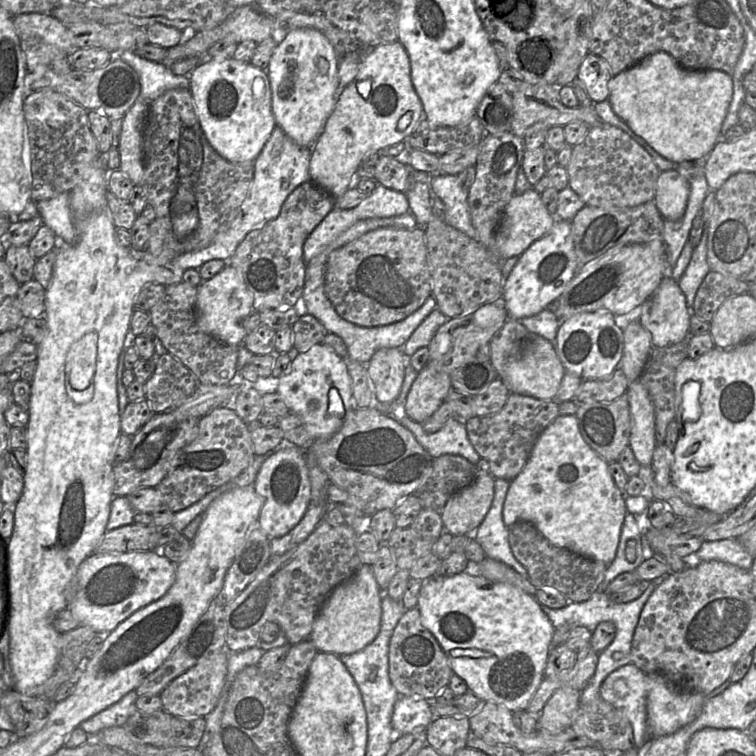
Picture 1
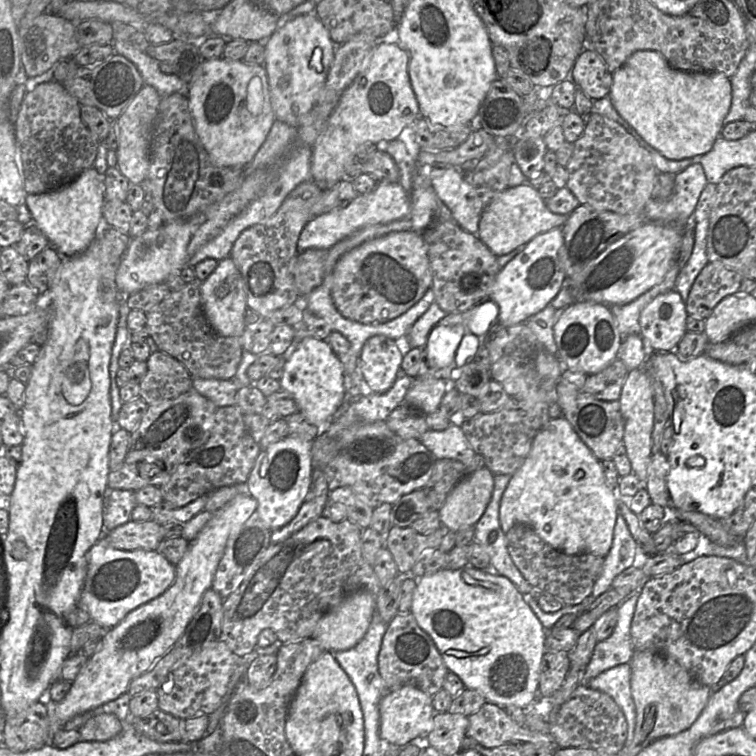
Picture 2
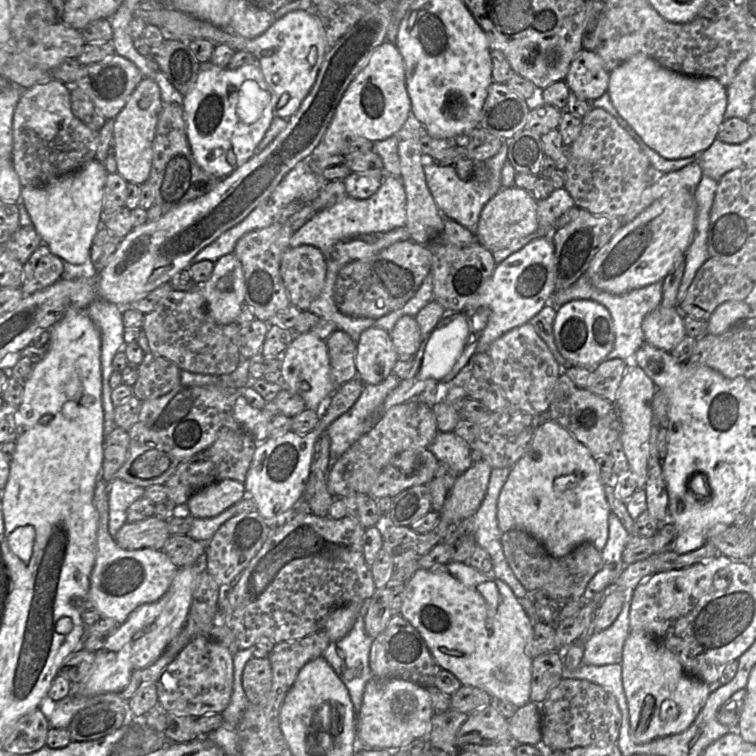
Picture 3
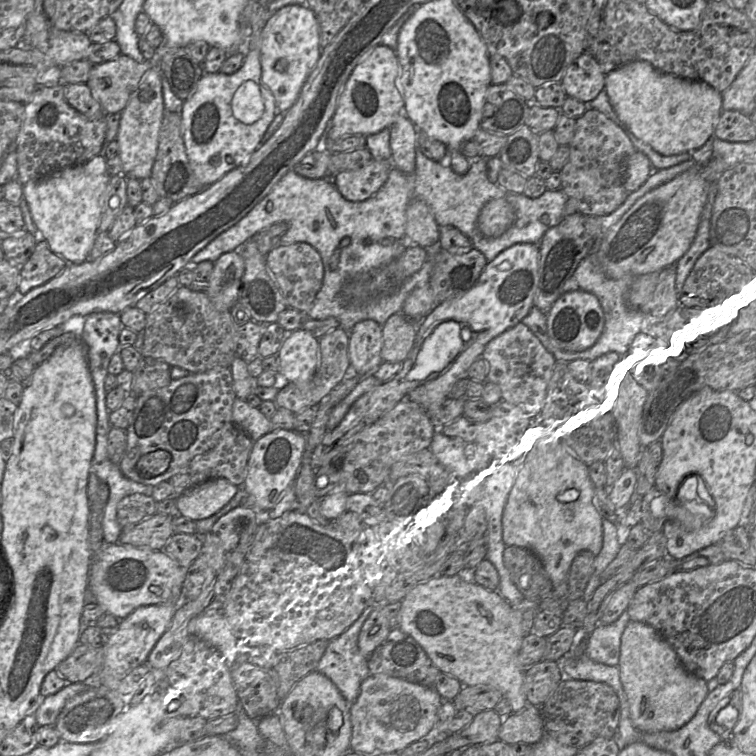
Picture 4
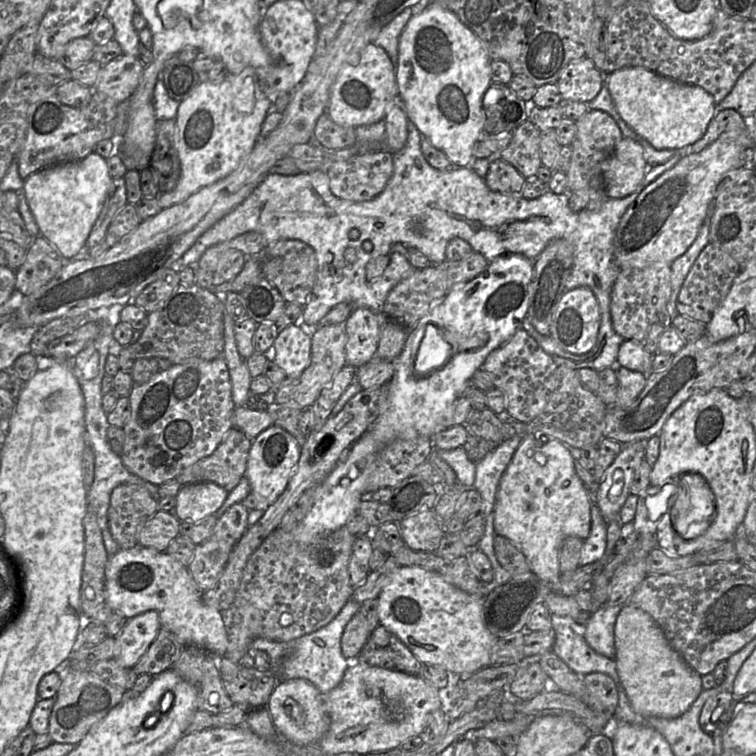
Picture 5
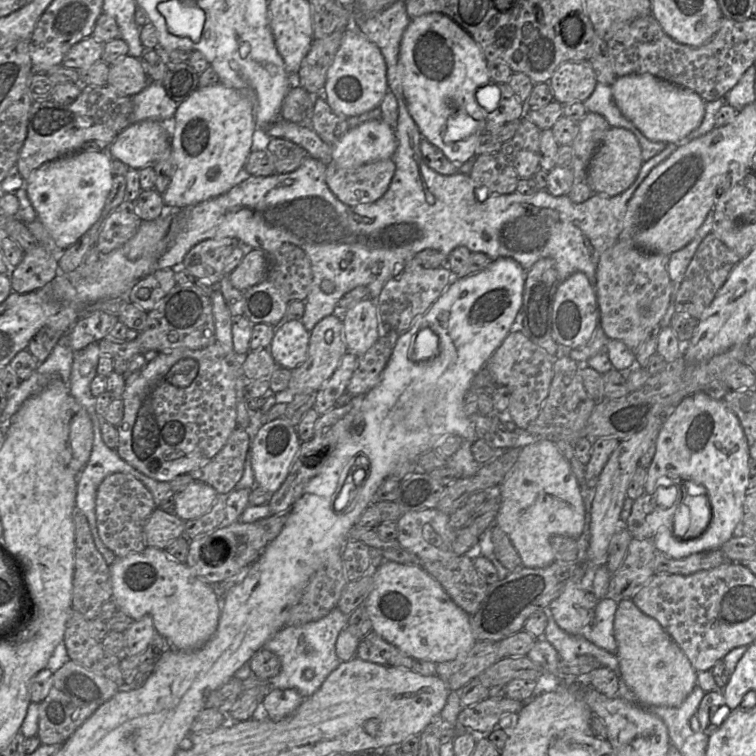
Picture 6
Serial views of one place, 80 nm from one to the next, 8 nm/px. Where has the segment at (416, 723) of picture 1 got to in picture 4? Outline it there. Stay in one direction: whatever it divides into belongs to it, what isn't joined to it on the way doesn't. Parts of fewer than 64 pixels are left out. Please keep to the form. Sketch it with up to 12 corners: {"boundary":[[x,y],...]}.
{"boundary":[[370,673],[350,750],[400,752],[435,729],[439,693]]}

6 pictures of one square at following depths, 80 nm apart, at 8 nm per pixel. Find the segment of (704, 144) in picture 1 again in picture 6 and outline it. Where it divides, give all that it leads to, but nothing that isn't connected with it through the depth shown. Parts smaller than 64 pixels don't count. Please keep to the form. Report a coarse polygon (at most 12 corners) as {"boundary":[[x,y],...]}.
{"boundary":[[650,74],[610,87],[651,141],[678,147],[703,120],[697,93]]}

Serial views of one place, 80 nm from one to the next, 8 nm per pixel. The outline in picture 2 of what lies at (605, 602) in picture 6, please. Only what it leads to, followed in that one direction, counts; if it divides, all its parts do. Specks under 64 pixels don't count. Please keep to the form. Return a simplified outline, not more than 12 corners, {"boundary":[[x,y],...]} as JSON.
{"boundary":[[639,591],[617,607],[614,631],[596,643],[582,685],[630,663],[631,623]]}

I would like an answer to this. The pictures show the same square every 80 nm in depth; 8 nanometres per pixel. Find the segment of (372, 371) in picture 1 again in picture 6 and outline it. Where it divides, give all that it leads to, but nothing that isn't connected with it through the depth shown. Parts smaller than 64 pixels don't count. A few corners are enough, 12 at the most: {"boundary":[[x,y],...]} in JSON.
{"boundary":[[370,298],[346,310],[348,352],[365,354],[382,336]]}

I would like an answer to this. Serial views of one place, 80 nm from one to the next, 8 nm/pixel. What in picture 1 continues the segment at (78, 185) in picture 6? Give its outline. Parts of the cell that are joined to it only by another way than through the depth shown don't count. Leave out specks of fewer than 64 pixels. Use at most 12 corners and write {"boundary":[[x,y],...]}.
{"boundary":[[70,193],[36,202],[43,225],[59,243],[77,233]]}

